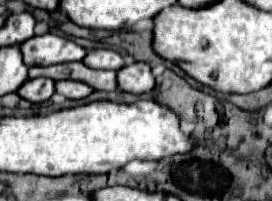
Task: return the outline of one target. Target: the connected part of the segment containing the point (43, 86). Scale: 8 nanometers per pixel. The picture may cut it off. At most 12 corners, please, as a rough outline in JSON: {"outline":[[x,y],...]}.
{"outline":[[29,79],[17,93],[31,103],[43,103],[55,93],[55,81]]}

